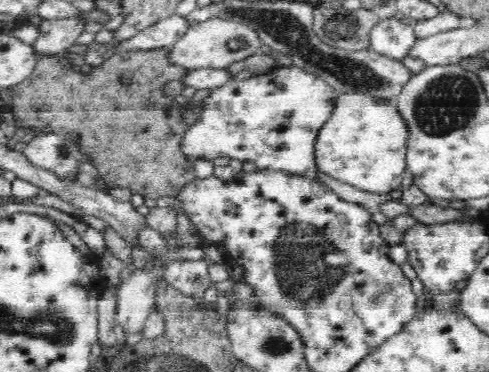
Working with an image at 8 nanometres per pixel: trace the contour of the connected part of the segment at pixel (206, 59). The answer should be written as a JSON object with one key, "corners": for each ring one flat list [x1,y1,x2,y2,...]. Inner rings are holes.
{"corners":[[217,17,208,18,199,23,189,25,189,28,175,41,169,50,169,62,173,66,181,68,183,72,195,72,201,69,221,70,229,64,250,57,259,51,262,46,261,39,255,28,241,20,223,20],[233,38,240,38,245,42,243,48,231,50,227,48,227,42]]}

